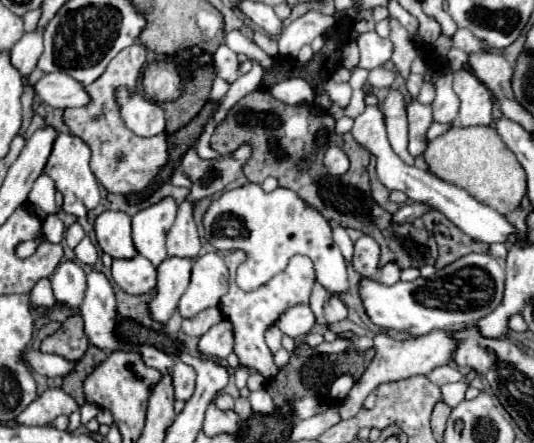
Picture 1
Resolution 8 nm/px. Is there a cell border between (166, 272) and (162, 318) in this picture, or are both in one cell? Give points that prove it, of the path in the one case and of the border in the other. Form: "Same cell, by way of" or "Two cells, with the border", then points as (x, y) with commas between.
Same cell, by way of (166, 295)

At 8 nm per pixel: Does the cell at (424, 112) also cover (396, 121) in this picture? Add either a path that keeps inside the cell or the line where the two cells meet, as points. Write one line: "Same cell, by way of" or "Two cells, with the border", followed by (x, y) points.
Two cells, with the border (406, 105), (409, 137), (408, 151), (411, 153), (411, 156), (415, 157)

